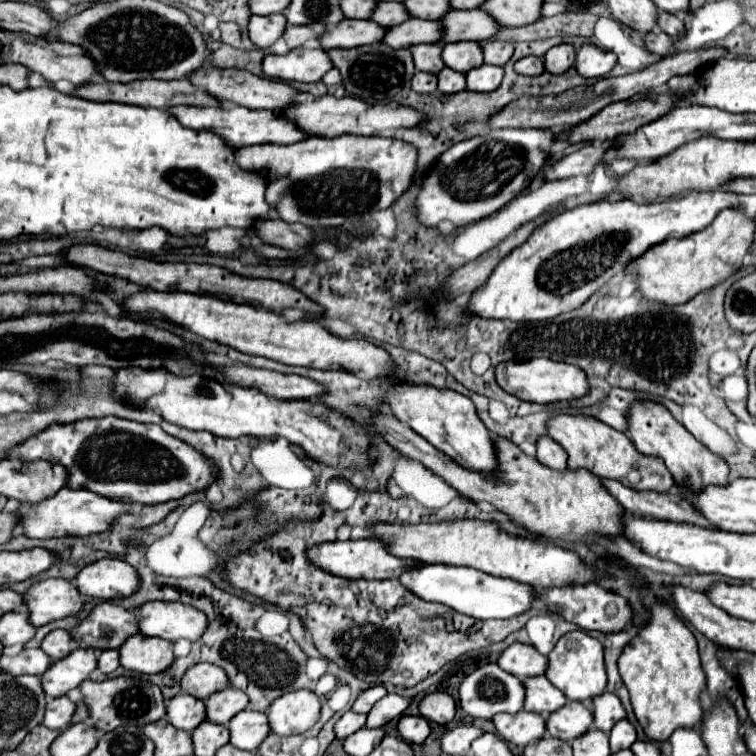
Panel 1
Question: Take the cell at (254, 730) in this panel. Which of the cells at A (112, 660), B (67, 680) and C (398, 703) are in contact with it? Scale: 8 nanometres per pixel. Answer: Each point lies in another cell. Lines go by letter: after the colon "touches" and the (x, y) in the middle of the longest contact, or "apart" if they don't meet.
A: apart
B: apart
C: apart

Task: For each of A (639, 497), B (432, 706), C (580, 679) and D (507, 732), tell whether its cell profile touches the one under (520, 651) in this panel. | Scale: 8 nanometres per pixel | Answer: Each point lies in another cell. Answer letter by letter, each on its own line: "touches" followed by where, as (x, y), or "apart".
A: apart
B: apart
C: touches (547, 664)
D: apart

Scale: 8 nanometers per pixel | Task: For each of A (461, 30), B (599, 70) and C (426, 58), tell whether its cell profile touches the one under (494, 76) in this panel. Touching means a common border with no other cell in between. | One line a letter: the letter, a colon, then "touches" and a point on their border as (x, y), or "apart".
A: apart
B: apart
C: apart

